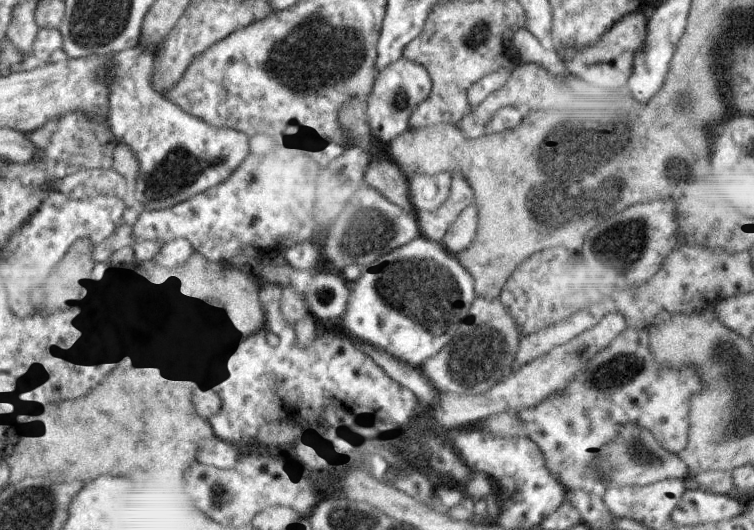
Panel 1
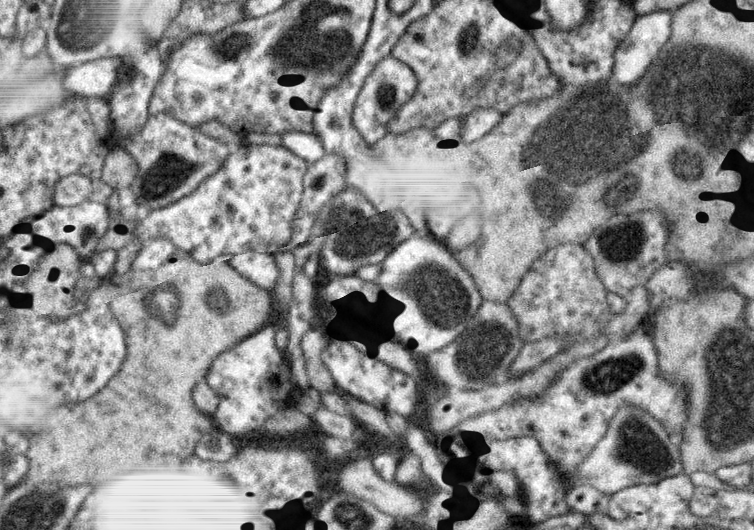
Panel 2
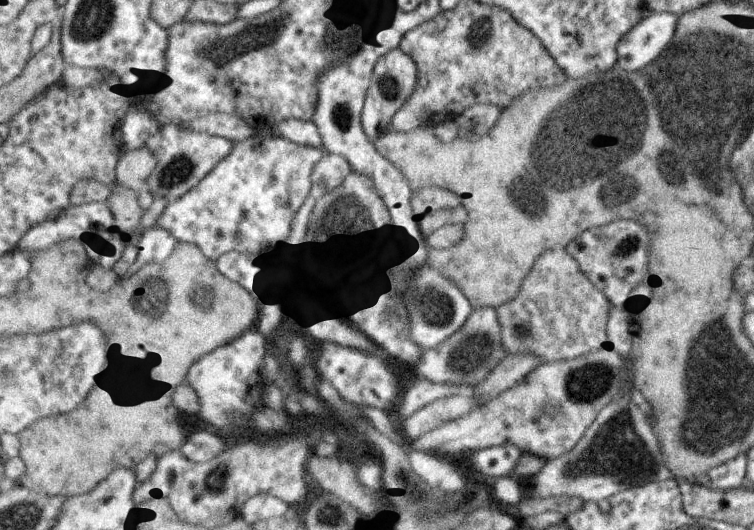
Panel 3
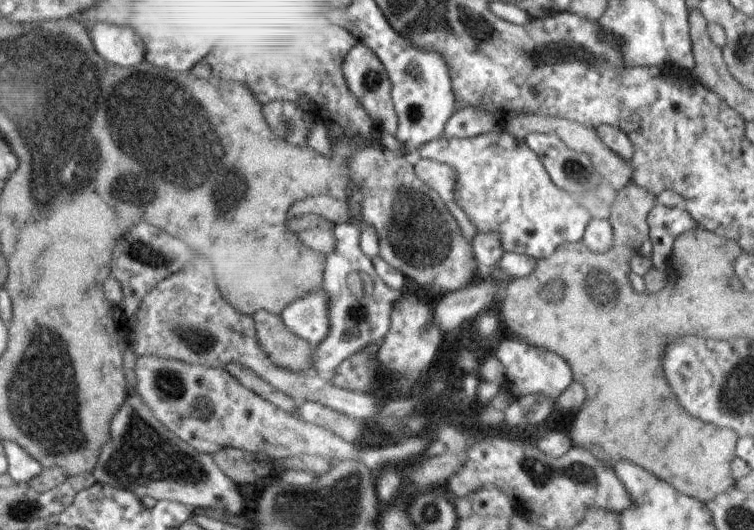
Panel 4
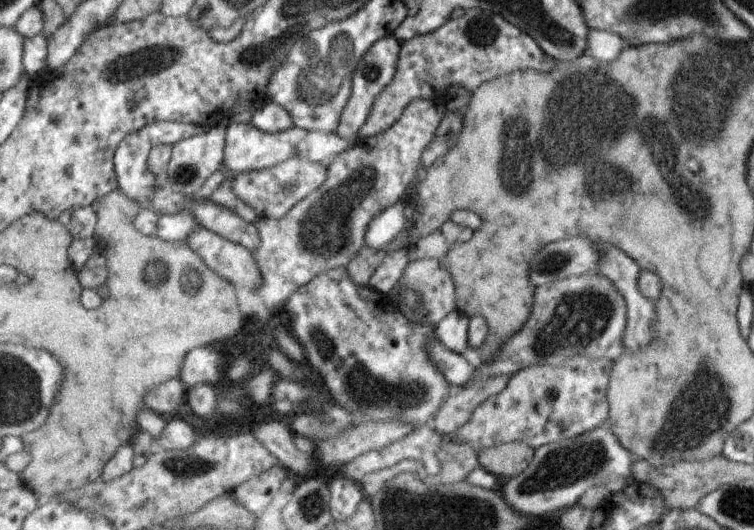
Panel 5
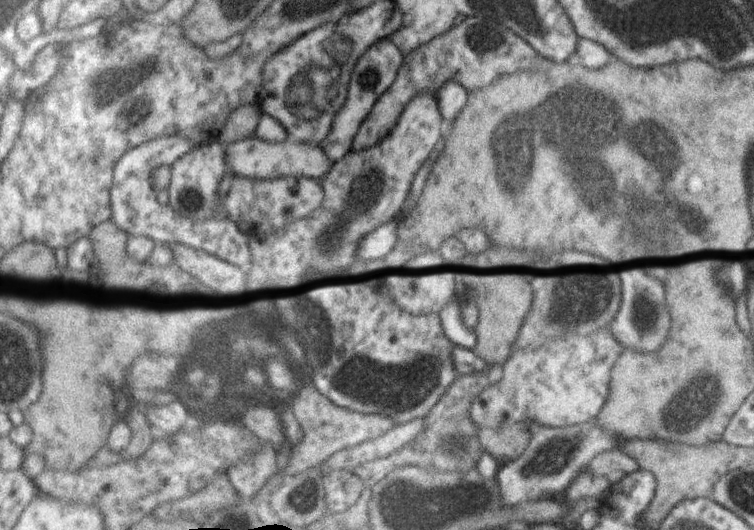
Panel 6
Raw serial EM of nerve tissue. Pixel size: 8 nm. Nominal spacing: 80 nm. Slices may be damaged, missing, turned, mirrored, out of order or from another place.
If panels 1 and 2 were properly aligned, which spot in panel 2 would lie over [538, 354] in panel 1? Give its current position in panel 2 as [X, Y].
[548, 351]

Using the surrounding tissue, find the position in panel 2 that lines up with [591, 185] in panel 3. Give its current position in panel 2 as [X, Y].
[601, 182]

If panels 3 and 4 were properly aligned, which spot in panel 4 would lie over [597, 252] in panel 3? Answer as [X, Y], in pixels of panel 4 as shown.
[156, 252]

